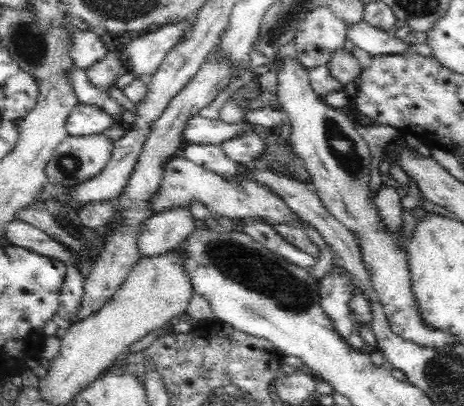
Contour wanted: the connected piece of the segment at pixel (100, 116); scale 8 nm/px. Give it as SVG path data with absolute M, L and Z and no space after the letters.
M79 103L70 112L65 130L72 138L86 137L102 134L102 131L108 129L112 124L112 118L109 118L102 110L92 105Z

